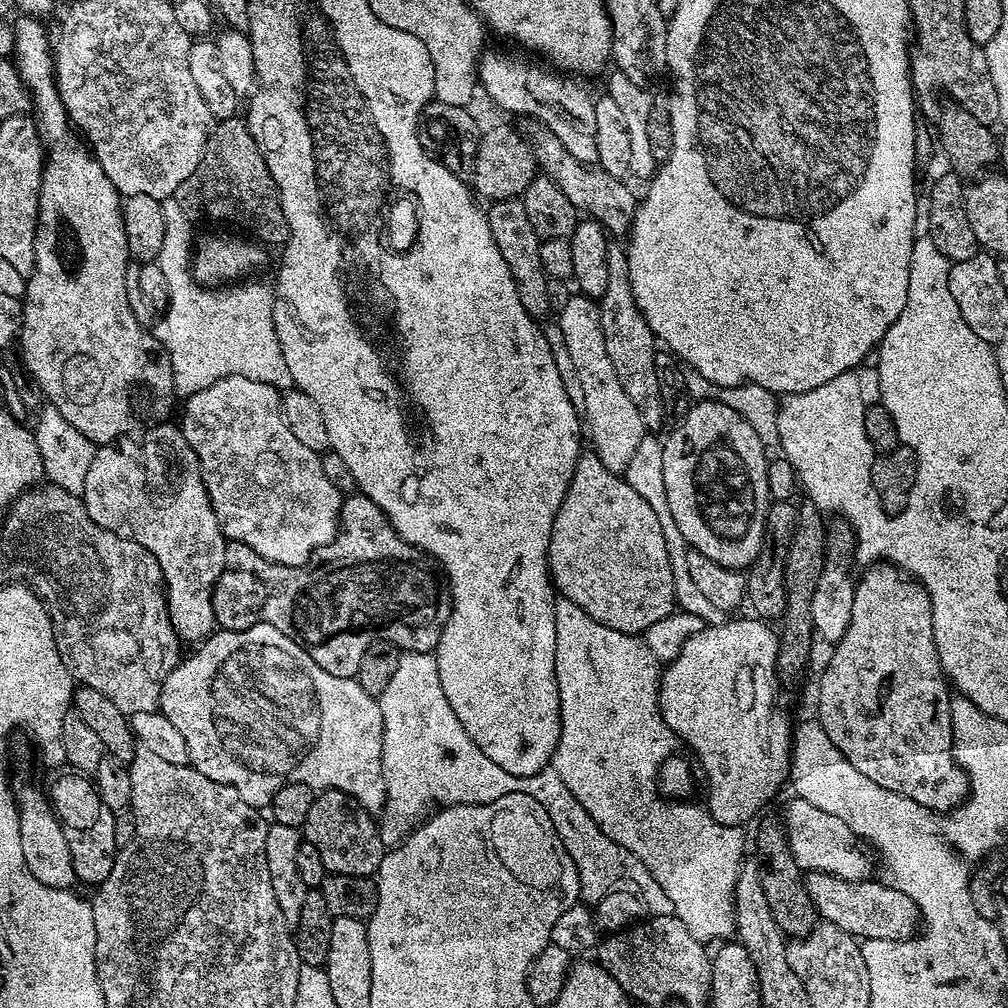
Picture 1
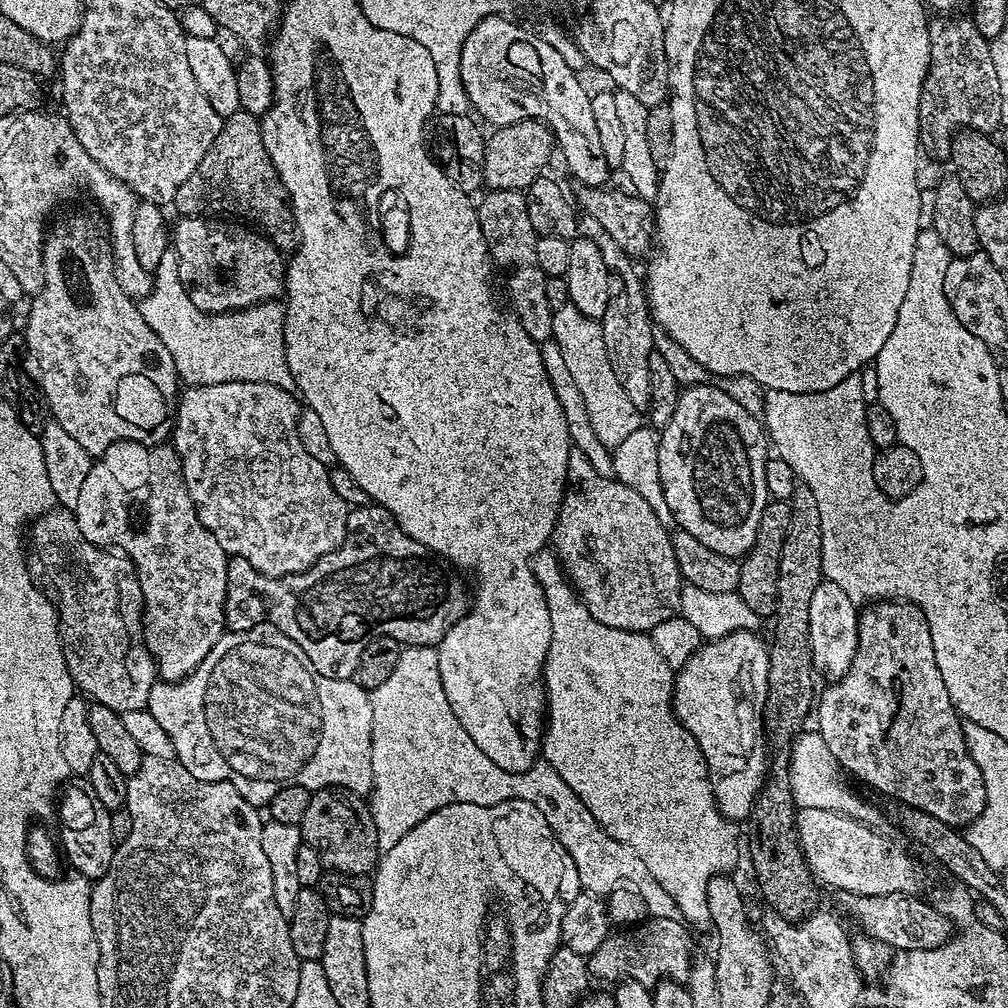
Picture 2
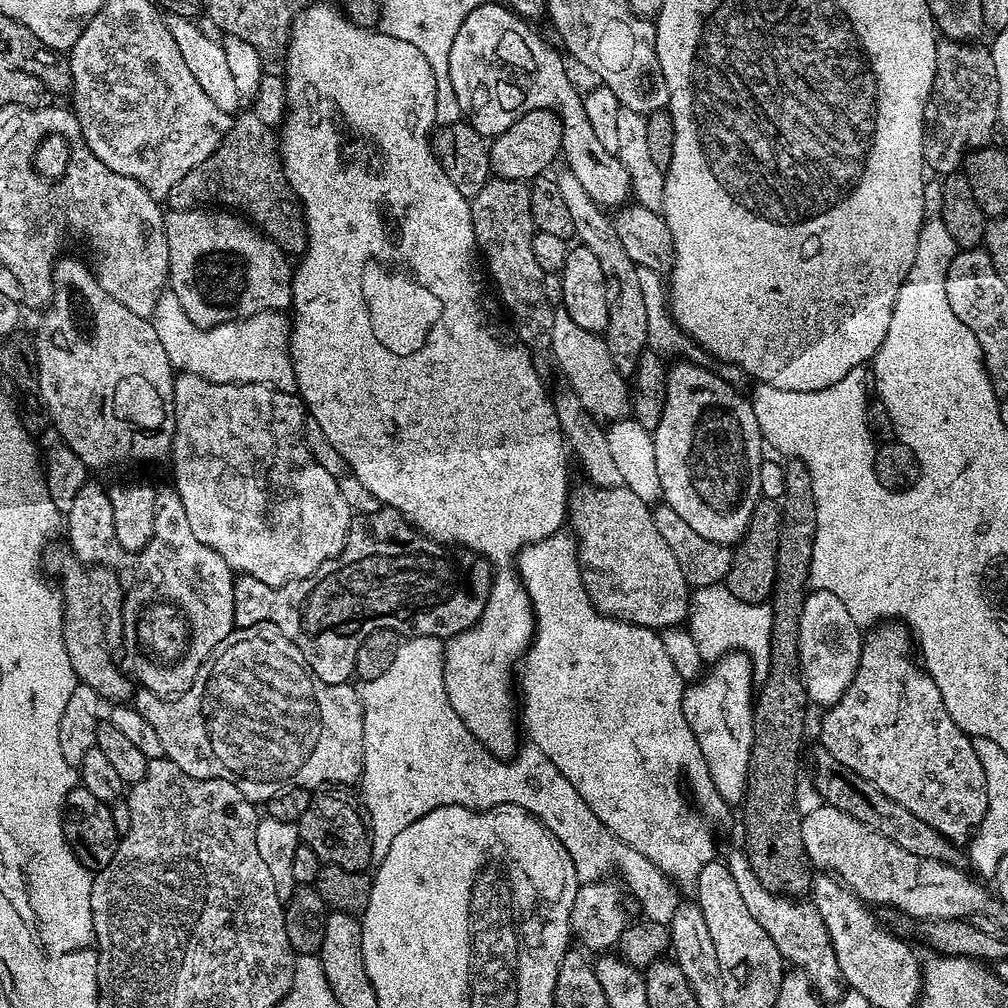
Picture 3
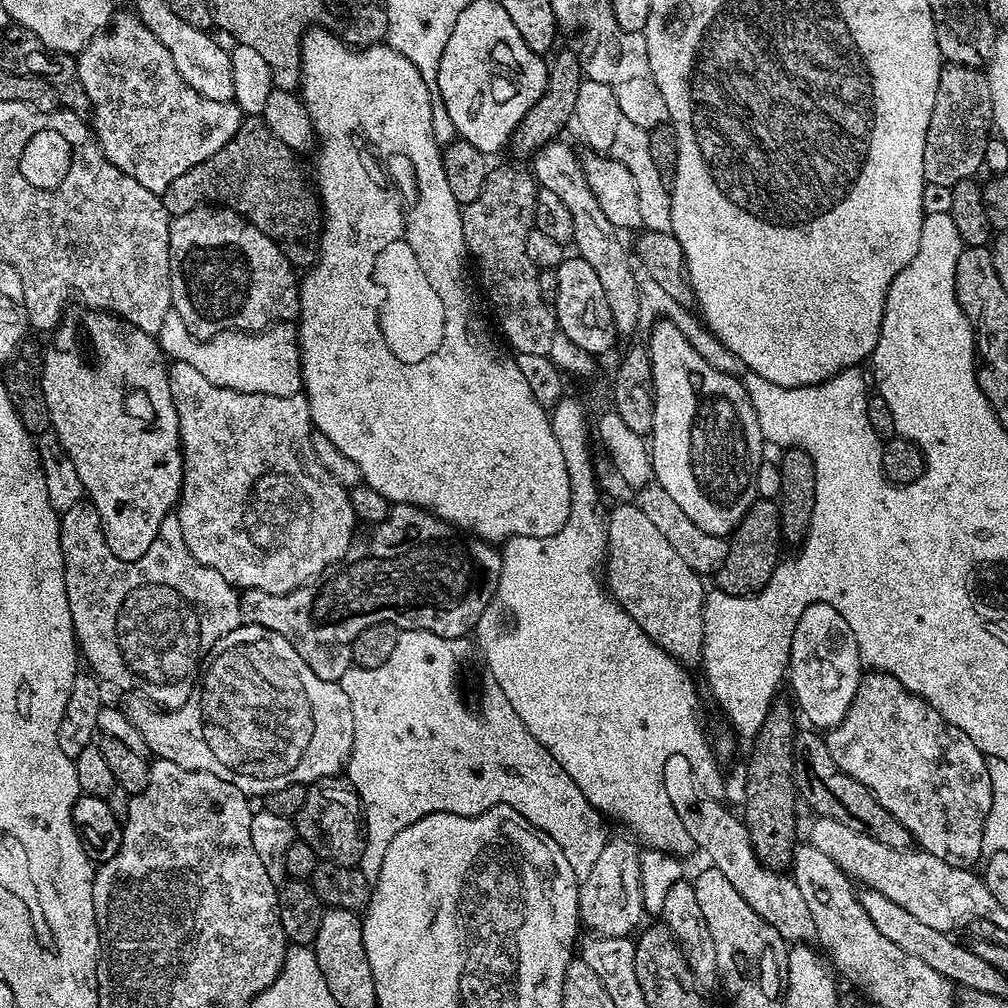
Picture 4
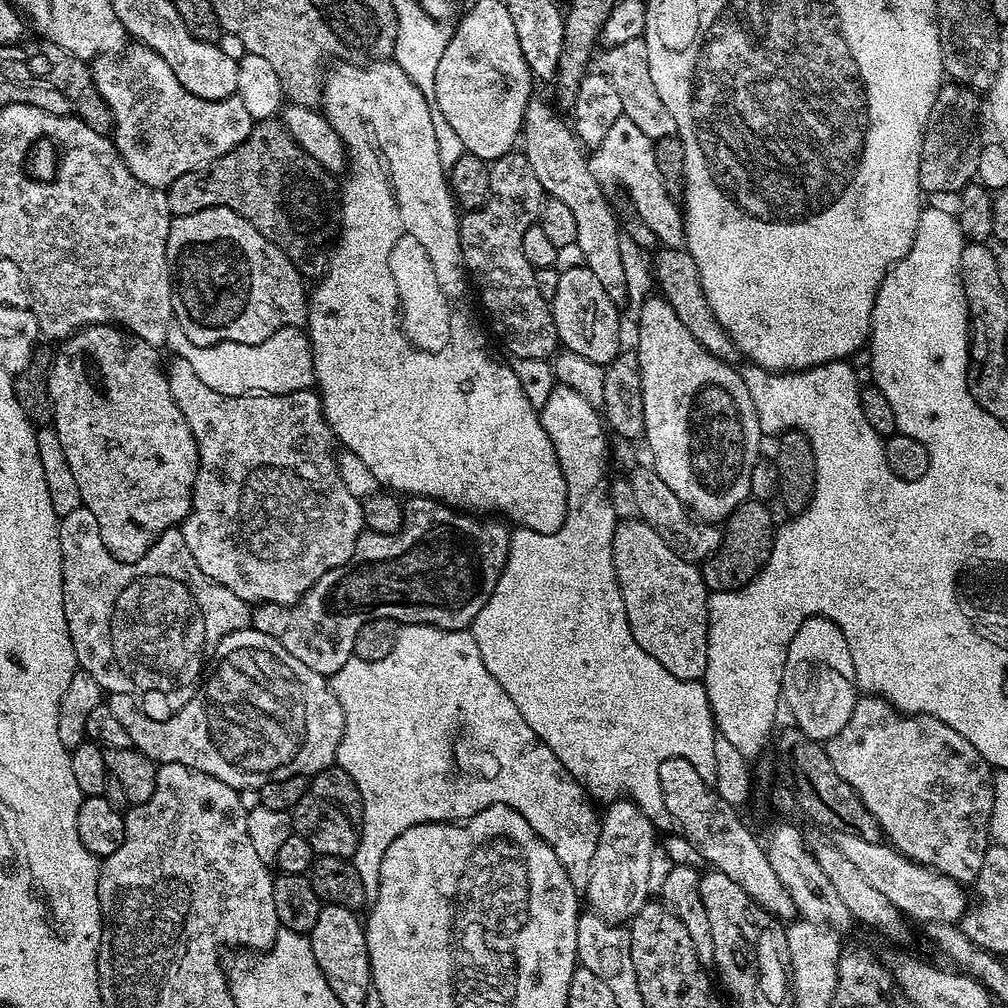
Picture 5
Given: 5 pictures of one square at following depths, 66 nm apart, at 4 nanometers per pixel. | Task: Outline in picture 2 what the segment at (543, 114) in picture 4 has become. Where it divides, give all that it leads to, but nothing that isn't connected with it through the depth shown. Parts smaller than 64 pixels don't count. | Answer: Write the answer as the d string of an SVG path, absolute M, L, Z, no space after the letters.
M519 120L507 124L505 128L496 128L493 136L484 141L484 183L491 190L527 190L539 176L545 175L548 159L552 156L552 148L557 147L551 128L540 120Z

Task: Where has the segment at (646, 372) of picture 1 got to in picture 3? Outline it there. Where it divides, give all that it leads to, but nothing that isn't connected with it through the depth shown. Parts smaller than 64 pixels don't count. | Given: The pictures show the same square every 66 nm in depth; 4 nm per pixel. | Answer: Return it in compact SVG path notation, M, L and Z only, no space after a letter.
M567 170L555 177L556 185L562 194L566 206L570 209L570 219L574 222L575 239L585 244L598 258L602 266L602 274L606 278L606 302L608 303L608 324L602 333L606 346L610 350L610 358L614 358L614 366L618 366L621 376L631 378L636 375L638 358L648 348L646 334L646 301L642 298L642 286L638 286L636 263L626 254L622 242L618 242L618 234L614 234L614 226L609 213L586 194L586 190L578 183L578 178Z

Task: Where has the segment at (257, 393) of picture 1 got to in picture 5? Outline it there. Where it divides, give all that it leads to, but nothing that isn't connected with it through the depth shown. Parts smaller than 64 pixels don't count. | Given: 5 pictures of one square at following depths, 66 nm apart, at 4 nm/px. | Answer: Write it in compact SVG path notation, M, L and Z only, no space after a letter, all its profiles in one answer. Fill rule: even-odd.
M173 355L171 359L172 361L169 364L167 361L166 364L170 394L174 398L178 410L182 410L182 418L186 418L186 426L190 426L190 434L194 434L194 442L200 459L200 465L196 471L196 481L192 487L192 508L188 511L188 517L182 525L186 546L190 550L190 554L194 554L194 562L198 566L198 570L202 570L202 574L206 574L206 578L210 578L216 584L226 586L226 590L238 594L238 598L242 598L249 606L296 604L312 589L314 582L318 582L318 578L322 578L322 574L342 566L351 558L360 533L365 531L360 500L354 494L350 494L350 490L346 490L346 482L342 482L342 478L338 474L334 447L332 448L332 444L334 445L332 428L324 417L319 395L312 390L291 392L285 396L265 396L263 394L227 396L226 394L218 394L218 390L210 390L210 386L206 386L206 382L202 382L202 378L198 378L198 374L194 374L194 370L190 366L190 362L186 362L186 358ZM242 498L308 498L308 530L290 532L290 546L272 546L272 540L268 540L268 538L272 538L272 536L268 536L268 526L262 526L260 528L262 532L250 530L246 534L246 526L242 526Z

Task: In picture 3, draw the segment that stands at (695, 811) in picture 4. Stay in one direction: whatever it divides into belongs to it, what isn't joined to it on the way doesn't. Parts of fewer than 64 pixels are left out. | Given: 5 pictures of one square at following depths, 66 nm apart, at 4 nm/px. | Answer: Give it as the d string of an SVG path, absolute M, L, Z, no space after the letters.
M743 851L730 853L726 856L726 863L730 874L734 874L734 883L738 885L738 891L742 893L742 902L746 902L746 910L750 910L751 923L768 935L769 945L775 951L777 948L792 963L789 965L793 969L807 974L821 1001L836 1000L846 992L846 985L840 975L838 958L834 954L834 946L826 930L826 922L822 922L822 914L818 914L816 905L811 902L793 902L791 899L781 898L776 893L766 890L762 882L758 882Z

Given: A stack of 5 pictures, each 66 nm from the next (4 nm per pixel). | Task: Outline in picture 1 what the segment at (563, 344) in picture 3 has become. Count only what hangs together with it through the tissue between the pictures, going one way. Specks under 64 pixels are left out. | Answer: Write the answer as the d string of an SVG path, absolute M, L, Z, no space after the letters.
M572 294L569 302L558 314L562 338L566 342L566 354L574 361L578 379L582 382L582 420L586 432L592 435L591 447L598 454L602 466L617 474L627 472L632 456L636 453L638 442L646 435L642 414L630 402L630 394L622 390L618 374L606 354L606 338L602 338L602 318L600 305L595 299L583 294Z

